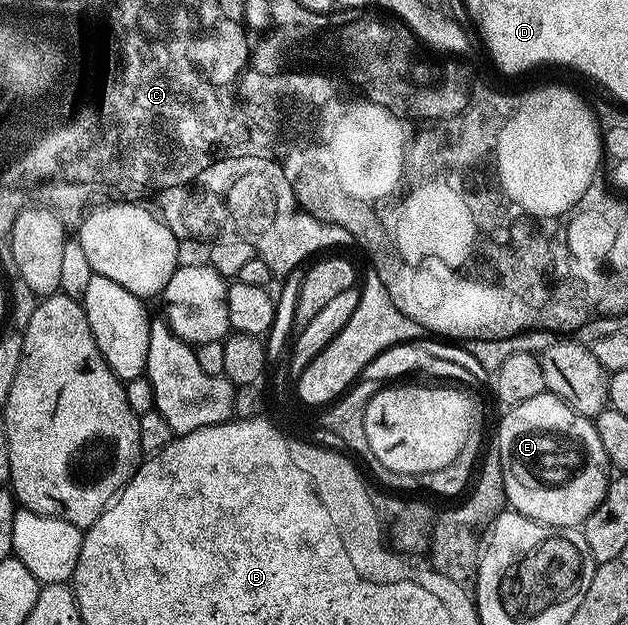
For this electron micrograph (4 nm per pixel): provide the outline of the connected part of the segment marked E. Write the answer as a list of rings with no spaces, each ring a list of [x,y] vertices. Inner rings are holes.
[[[543,393],[536,397],[528,397],[528,401],[520,401],[520,405],[509,408],[506,416],[498,423],[498,439],[496,446],[500,449],[500,465],[504,469],[504,489],[506,490],[506,502],[513,510],[527,515],[529,519],[535,519],[538,523],[546,523],[549,527],[578,527],[585,524],[586,518],[602,503],[606,496],[606,487],[612,478],[610,462],[606,460],[604,445],[600,445],[600,433],[596,433],[593,422],[587,416],[576,413],[560,397],[549,393]]]

